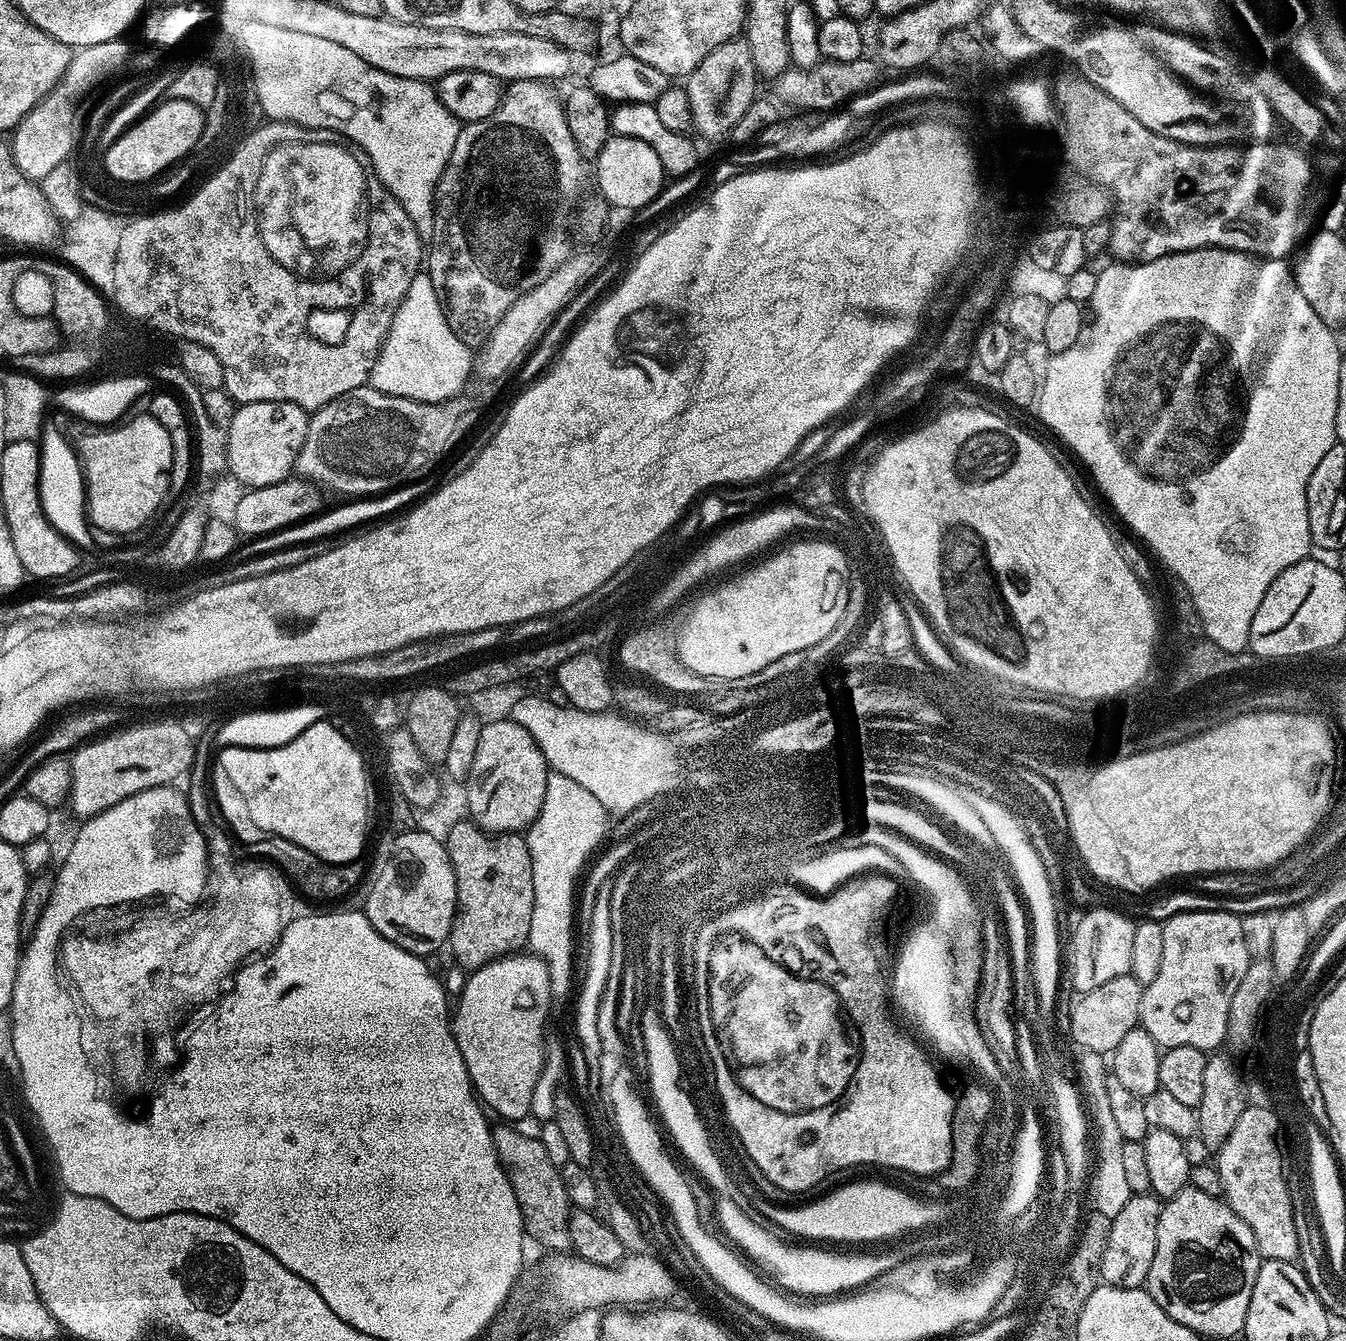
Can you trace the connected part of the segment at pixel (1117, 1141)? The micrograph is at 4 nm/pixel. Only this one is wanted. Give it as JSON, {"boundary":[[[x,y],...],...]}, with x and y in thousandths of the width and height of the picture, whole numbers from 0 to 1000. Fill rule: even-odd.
{"boundary":[[[803,784],[801,787],[801,805],[804,809],[805,817],[807,818],[807,826],[810,830],[811,837],[813,839],[813,873],[810,877],[811,881],[811,895],[814,903],[822,905],[825,908],[837,899],[837,896],[842,892],[840,881],[837,881],[837,875],[834,870],[834,855],[837,851],[828,837],[825,828],[825,819],[823,818],[823,806],[822,802],[822,790],[818,785]],[[821,799],[821,802],[820,802]],[[814,872],[814,875],[814,875]]]}

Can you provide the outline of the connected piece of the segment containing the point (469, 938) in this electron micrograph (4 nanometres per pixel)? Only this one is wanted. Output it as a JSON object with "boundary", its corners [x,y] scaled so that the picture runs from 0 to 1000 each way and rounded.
{"boundary":[[[344,610],[332,620],[331,632],[333,633],[333,639],[336,644],[337,649],[337,655],[339,655],[339,684],[336,688],[336,696],[333,698],[332,706],[336,707],[336,713],[347,723],[353,723],[359,721],[360,719],[365,718],[366,716],[370,716],[372,713],[383,711],[392,705],[392,697],[394,696],[394,685],[396,681],[397,675],[397,658],[395,655],[395,641],[392,634],[392,628],[390,624],[386,622],[377,622],[377,623],[368,623],[369,622],[363,622],[357,620],[350,611]]]}

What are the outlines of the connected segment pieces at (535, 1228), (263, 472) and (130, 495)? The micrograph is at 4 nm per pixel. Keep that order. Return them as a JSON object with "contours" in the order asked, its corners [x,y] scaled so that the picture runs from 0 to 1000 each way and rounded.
{"contours":[[[[371,837],[365,842],[366,860],[371,864],[371,870],[377,875],[377,881],[382,887],[382,893],[385,893],[385,899],[388,901],[389,918],[392,924],[398,928],[402,928],[410,935],[416,935],[423,928],[422,920],[422,909],[423,897],[416,877],[417,872],[409,867],[406,861],[406,855],[400,852],[396,852],[396,856],[392,859],[392,847],[386,844],[386,840],[377,837]]],[[[186,300],[172,308],[169,315],[169,351],[182,365],[208,360],[218,354],[220,340],[227,327],[230,308],[218,300]]],[[[105,309],[80,318],[80,325],[61,325],[59,331],[65,346],[68,361],[68,385],[77,394],[101,394],[113,379],[120,379],[125,370],[125,353],[128,350],[126,324],[114,310]]]]}

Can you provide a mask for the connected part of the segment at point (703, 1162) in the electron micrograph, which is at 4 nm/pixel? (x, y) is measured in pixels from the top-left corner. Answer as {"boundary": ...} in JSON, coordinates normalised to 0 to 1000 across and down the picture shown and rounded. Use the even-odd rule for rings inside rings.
{"boundary":[[[481,759],[481,761],[475,761],[475,770],[478,774],[478,785],[481,787],[480,805],[482,805],[481,813],[484,815],[485,822],[488,824],[488,828],[490,831],[494,831],[494,837],[493,840],[497,844],[500,852],[505,858],[506,861],[510,864],[515,871],[522,877],[522,881],[531,885],[533,881],[533,878],[536,878],[536,873],[539,871],[539,867],[536,866],[531,858],[529,856],[529,849],[523,849],[522,840],[517,835],[516,826],[511,822],[511,819],[504,813],[502,808],[502,789],[499,784],[498,773],[491,770],[491,764],[488,768],[483,768],[484,761]]]}

